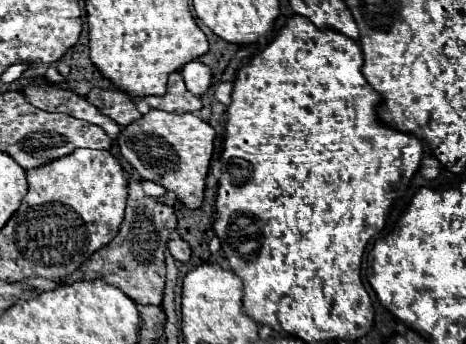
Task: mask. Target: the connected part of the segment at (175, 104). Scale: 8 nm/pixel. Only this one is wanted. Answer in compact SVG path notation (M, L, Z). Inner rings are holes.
M180 71L172 73L168 79L168 91L162 97L142 97L140 101L146 101L152 109L162 109L162 111L172 111L172 113L196 113L202 109L200 97L192 95L184 81Z

